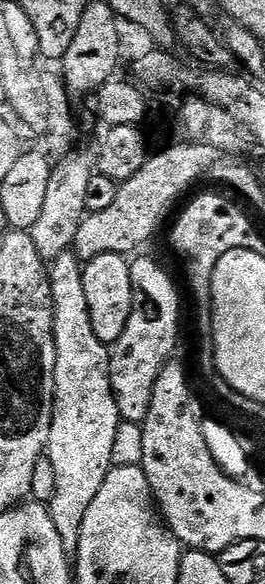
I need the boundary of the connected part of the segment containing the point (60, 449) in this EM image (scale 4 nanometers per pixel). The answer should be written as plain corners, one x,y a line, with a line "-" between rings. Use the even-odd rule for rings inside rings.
68,250
56,260
50,261
49,275
53,294
53,338
55,339
55,401
49,430
49,442
45,449
46,463
51,463
55,475
55,493
49,499
53,524
69,554
79,551
81,526
85,522
85,510
89,510
93,498
101,491
101,485
113,467
113,442
117,439
117,426
121,423
113,386
110,384
110,358
108,345
93,334
93,322
89,319
89,301
85,298
84,261

